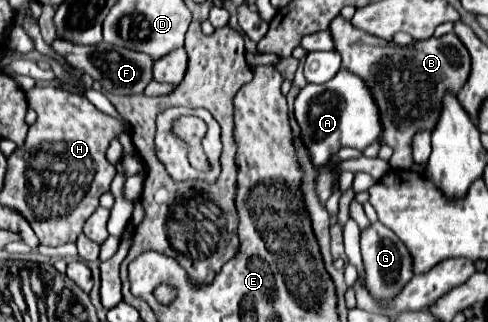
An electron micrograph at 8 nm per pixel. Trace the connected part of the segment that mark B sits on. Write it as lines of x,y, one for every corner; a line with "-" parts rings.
342,16
332,20
330,32
334,32
334,50
342,54
342,68
362,78
374,96
382,124
380,140
394,150
390,166
394,170
408,170
412,166
412,138
422,130
432,132
438,124
444,96
458,94
466,84
472,70
470,52
454,32
440,38
414,40
410,46
398,46
358,30

